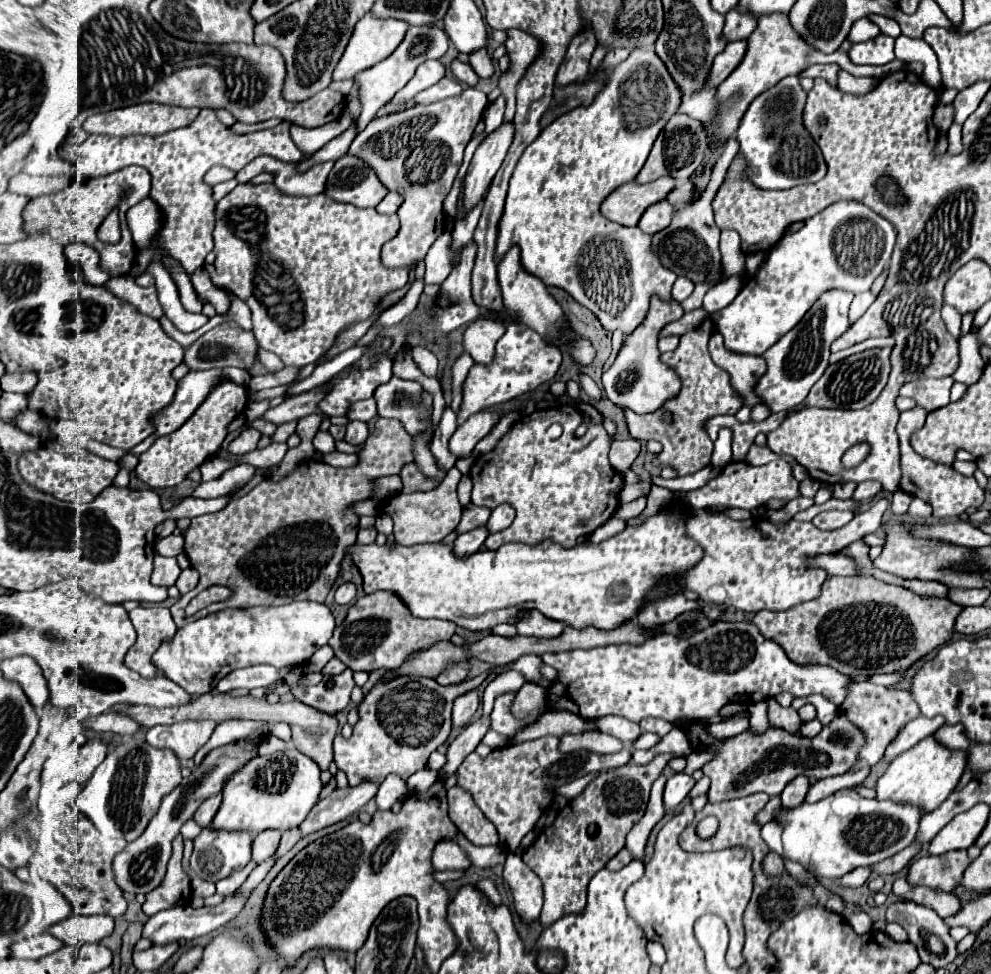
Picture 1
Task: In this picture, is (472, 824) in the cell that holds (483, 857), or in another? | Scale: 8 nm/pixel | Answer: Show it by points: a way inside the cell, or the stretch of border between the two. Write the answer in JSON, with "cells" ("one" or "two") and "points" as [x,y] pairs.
{"cells":"two","points":[[460,833],[463,833],[463,836],[467,838],[469,842],[472,842],[475,846],[492,846],[500,843]]}

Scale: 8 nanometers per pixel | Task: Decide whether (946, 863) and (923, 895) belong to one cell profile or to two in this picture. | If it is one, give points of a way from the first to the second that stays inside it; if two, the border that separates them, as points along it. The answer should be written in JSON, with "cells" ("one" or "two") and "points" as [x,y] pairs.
{"cells":"two","points":[[907,877],[907,880],[910,881],[910,883],[919,886],[927,886],[927,888],[943,889],[945,892],[951,893]]}

